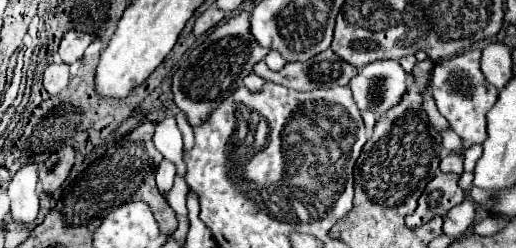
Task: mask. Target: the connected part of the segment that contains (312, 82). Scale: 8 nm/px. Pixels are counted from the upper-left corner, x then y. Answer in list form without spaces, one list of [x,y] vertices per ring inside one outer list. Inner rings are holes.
[[[326,49],[306,63],[286,63],[280,71],[272,71],[264,61],[260,61],[254,65],[254,73],[264,81],[274,81],[296,91],[314,91],[348,85],[348,81],[358,73],[358,69],[342,61],[332,49]]]

